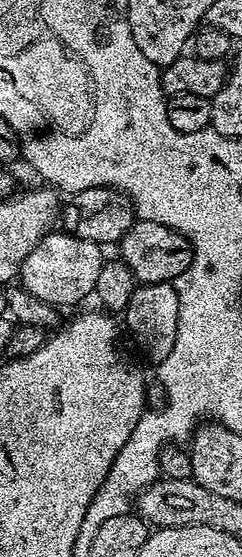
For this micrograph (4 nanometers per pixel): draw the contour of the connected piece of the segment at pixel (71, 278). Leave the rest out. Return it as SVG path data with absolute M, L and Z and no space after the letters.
M50 232L36 245L34 252L26 256L18 282L31 296L36 296L50 306L76 306L83 298L93 297L98 284L98 272L102 272L105 260L105 251L98 243L82 240L73 234Z

